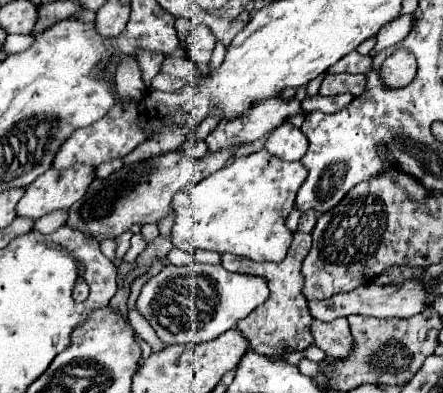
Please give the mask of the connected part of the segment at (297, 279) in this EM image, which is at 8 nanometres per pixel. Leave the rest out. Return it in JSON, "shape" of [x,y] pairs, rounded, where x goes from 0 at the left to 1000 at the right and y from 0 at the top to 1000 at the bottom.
{"shape":[[[664,590],[659,621],[650,631],[650,646],[632,667],[578,667],[555,651],[533,651],[533,646],[501,646],[501,677],[519,692],[555,692],[555,697],[578,697],[596,702],[609,728],[609,753],[587,784],[564,794],[551,814],[537,814],[533,835],[564,865],[564,880],[596,901],[646,901],[646,896],[682,896],[691,880],[700,880],[709,865],[700,855],[700,789],[695,789],[695,763],[682,748],[686,733],[686,697],[682,697],[682,667],[695,651],[704,631],[704,601],[695,590]]]}

